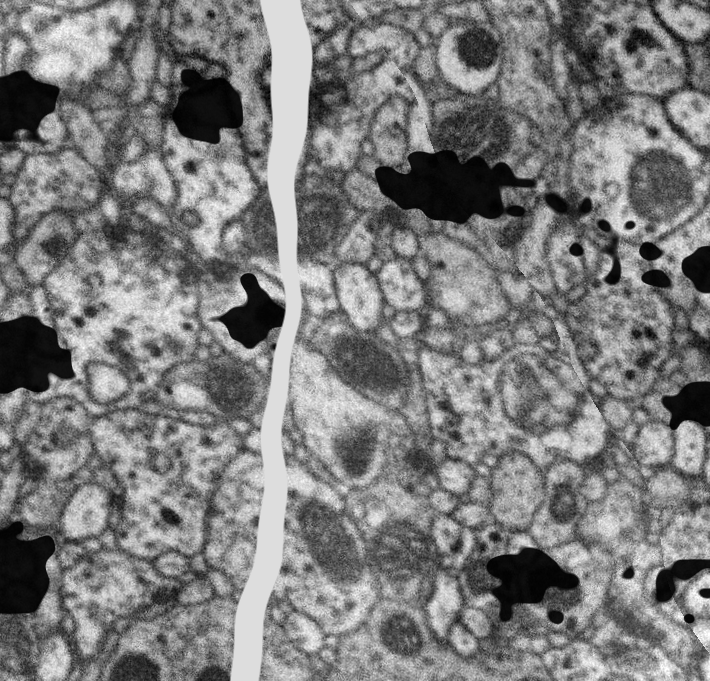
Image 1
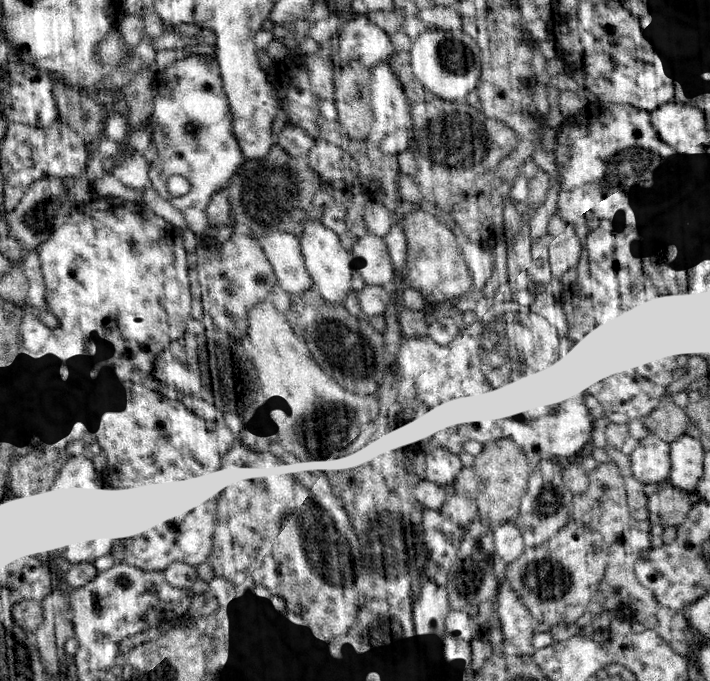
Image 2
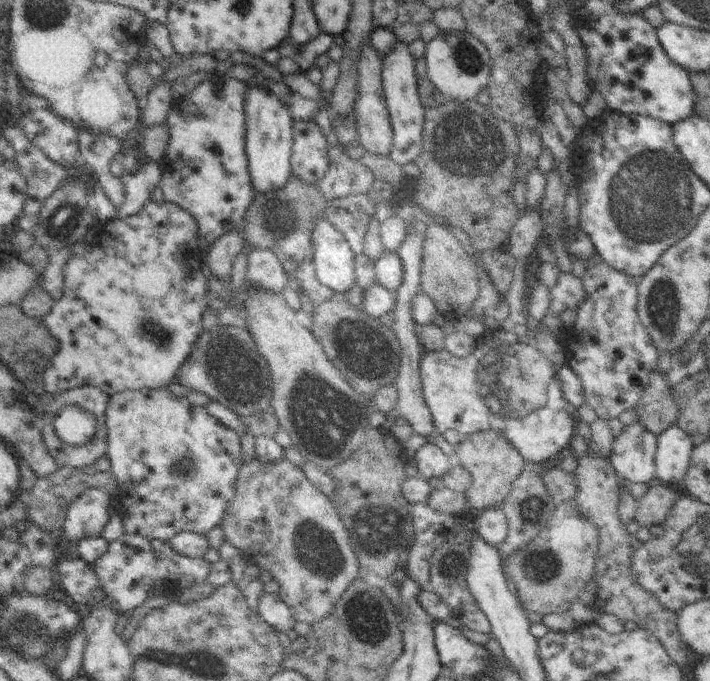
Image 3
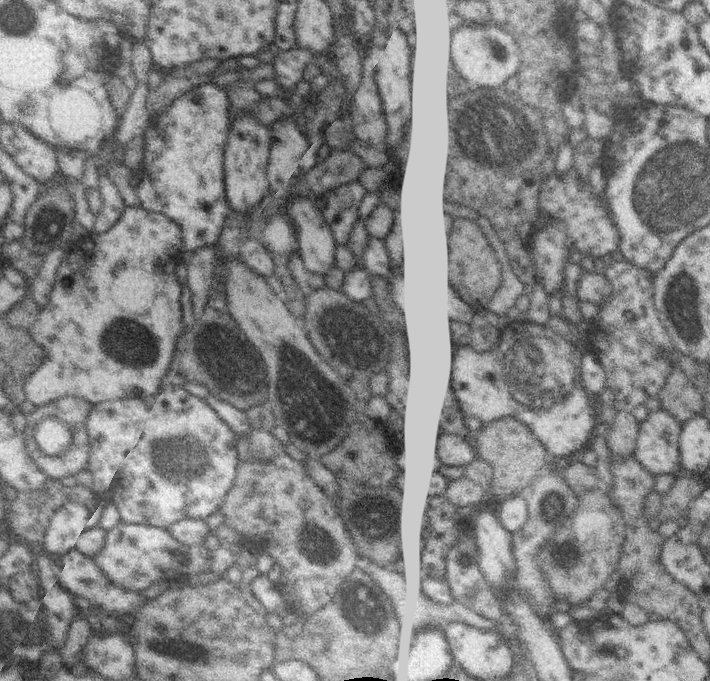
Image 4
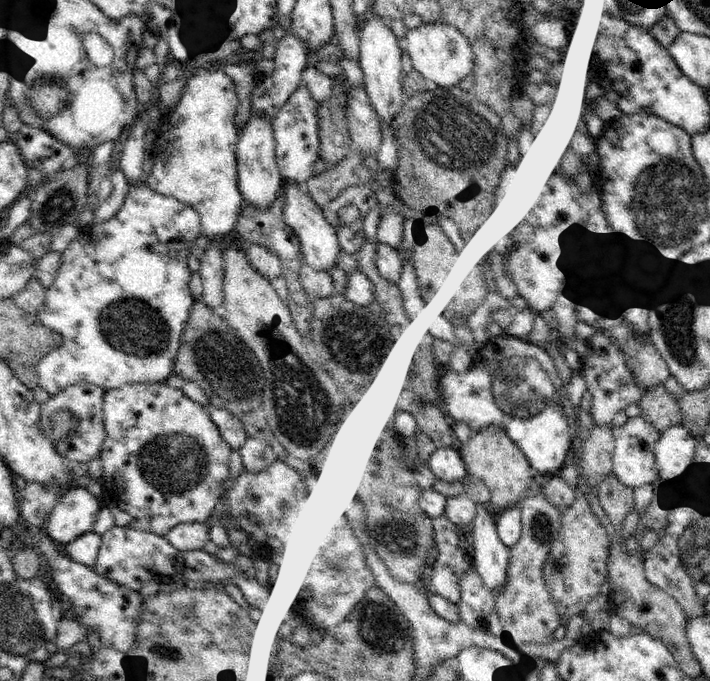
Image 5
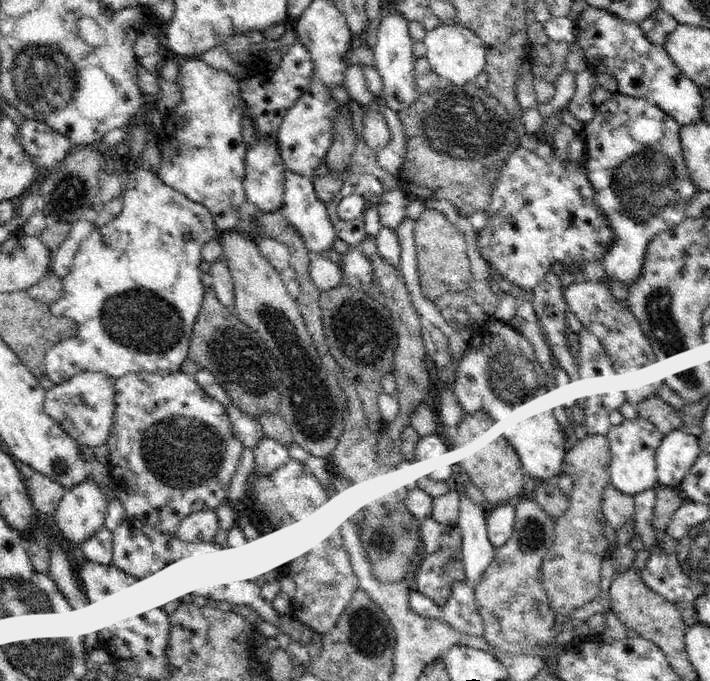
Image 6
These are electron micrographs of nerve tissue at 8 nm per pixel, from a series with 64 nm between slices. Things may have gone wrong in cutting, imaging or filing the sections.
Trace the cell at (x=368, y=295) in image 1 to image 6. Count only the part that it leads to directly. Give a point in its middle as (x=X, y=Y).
(x=301, y=208)

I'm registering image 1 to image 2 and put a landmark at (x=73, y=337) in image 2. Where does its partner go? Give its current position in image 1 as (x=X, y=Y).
(x=78, y=367)

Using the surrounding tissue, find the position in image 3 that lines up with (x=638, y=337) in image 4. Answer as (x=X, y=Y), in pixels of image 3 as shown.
(x=617, y=346)

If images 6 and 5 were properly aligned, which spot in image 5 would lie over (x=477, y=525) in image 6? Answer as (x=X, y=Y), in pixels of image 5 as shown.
(x=491, y=527)

